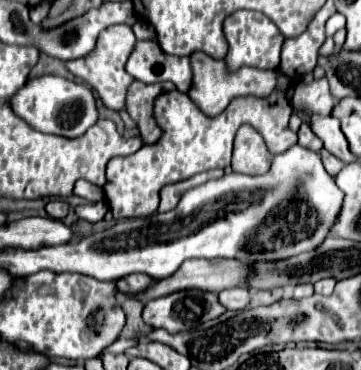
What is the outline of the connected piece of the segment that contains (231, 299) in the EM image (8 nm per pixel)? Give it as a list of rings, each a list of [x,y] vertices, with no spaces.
[[[228,288],[228,290],[222,290],[218,294],[220,302],[228,308],[228,310],[244,310],[250,306],[250,300],[252,300],[252,292],[246,290],[246,288]]]

